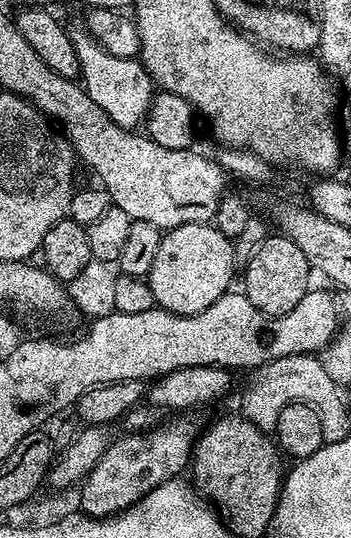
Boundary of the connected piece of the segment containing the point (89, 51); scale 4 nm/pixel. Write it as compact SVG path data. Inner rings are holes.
M85 27L72 28L70 35L80 61L81 84L89 99L93 99L93 103L97 103L97 107L101 107L101 111L105 111L105 115L112 117L118 125L132 128L131 113L146 114L155 100L157 86L147 74L147 68L136 58L109 55L109 51L105 51L105 47L101 47L101 43L97 43L97 39Z

